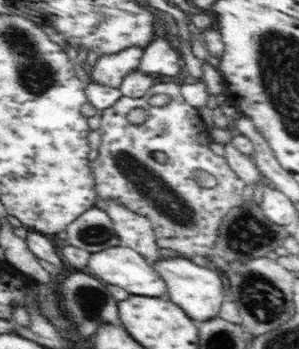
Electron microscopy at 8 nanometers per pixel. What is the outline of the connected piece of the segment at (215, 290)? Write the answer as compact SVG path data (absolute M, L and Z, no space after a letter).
M173 253L165 254L160 261L152 263L154 269L163 278L167 287L164 297L179 306L191 320L202 322L219 316L222 303L228 298L228 290L224 288L220 276L208 268L192 264L190 258Z

